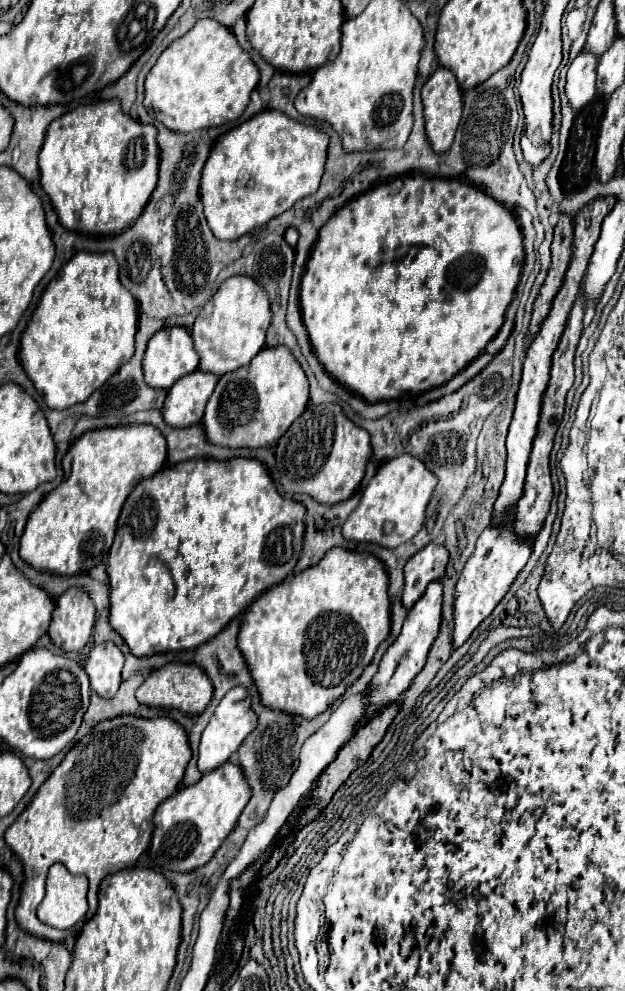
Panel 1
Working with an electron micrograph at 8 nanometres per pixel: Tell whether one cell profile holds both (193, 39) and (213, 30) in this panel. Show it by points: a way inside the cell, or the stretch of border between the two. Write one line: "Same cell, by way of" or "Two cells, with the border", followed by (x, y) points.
Same cell, by way of (203, 34)

